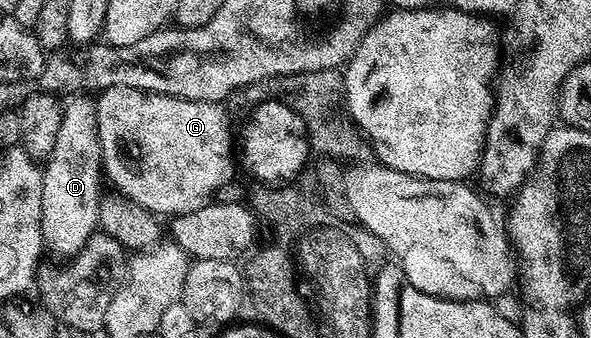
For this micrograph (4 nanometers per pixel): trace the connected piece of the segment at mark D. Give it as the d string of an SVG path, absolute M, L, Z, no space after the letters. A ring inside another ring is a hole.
M83 93L65 100L61 123L54 147L44 163L41 189L41 233L43 244L64 256L71 257L88 243L100 220L100 179L103 162L96 101Z

